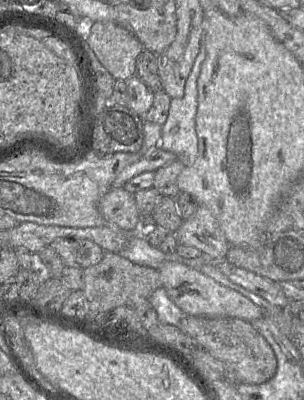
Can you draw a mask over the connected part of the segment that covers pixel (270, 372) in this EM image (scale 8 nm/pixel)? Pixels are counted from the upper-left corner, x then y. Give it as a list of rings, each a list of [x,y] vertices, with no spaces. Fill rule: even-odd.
[[[184,317],[179,329],[196,340],[213,357],[225,363],[229,381],[238,384],[262,384],[270,380],[277,370],[277,358],[266,339],[252,323],[239,318]]]

